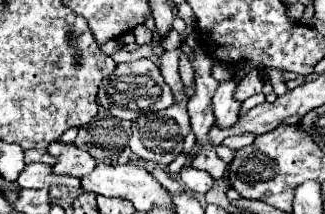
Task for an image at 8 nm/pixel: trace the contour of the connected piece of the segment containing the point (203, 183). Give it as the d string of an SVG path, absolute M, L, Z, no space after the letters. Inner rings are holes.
M187 165L187 169L181 169L179 177L181 177L181 183L185 185L185 189L199 193L199 195L205 195L215 183L215 179L207 171L199 171L193 165Z

